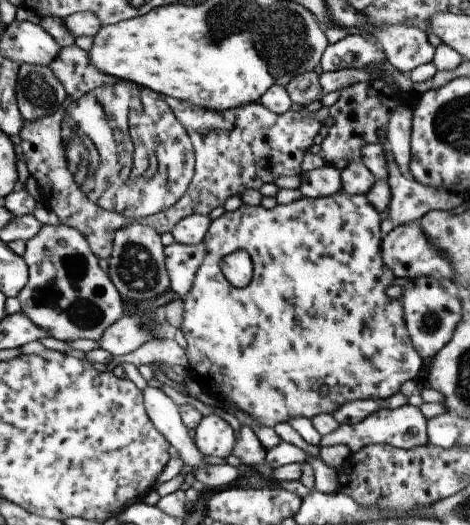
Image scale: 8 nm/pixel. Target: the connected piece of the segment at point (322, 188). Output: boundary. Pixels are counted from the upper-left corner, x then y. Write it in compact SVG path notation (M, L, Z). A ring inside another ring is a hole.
M331 165L302 171L300 178L301 186L298 189L305 198L329 197L343 190L340 171Z

